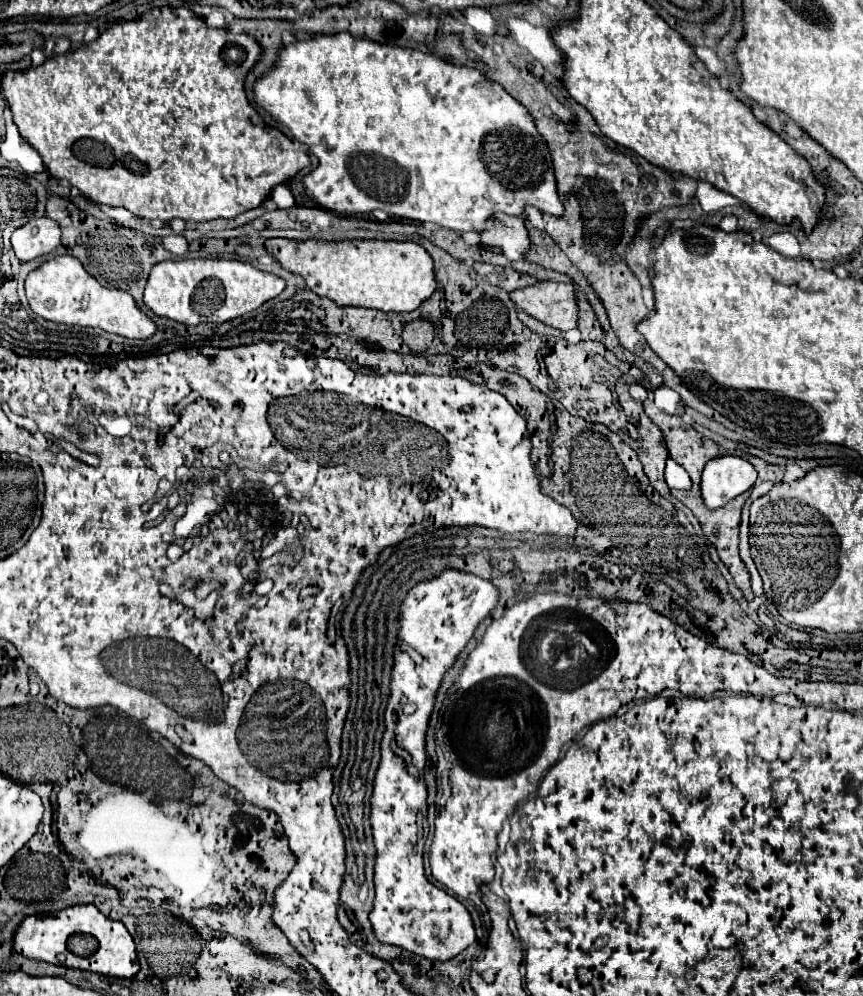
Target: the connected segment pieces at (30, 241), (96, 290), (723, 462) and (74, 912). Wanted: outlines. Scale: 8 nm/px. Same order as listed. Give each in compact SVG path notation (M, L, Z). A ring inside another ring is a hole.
M43 216L17 228L11 236L11 246L21 262L29 262L43 254L53 252L59 246L59 240L61 240L59 224ZM33 228L37 228L37 234L33 234Z
M55 256L43 262L27 276L25 290L31 310L37 316L57 324L93 326L131 340L147 340L157 330L153 320L137 308L135 300L127 292L101 286L93 276L85 272L83 264L75 256Z
M739 456L713 458L701 478L701 494L705 504L715 510L747 492L757 480L757 470L751 462Z
M81 904L81 906L69 906L63 908L51 916L37 918L37 916L25 916L23 922L17 926L15 936L13 936L13 948L25 958L33 960L43 960L43 962L53 962L57 964L57 958L65 956L65 966L69 968L81 968L81 970L91 970L91 972L101 972L117 978L131 978L135 972L139 972L139 962L135 954L135 942L127 928L103 916L93 904ZM71 934L83 934L91 936L93 942L81 942L73 950L67 946L67 940Z

